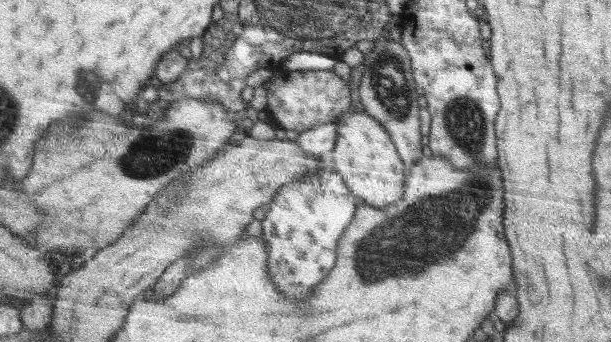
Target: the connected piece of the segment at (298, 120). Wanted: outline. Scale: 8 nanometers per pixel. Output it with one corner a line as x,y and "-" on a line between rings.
333,70
290,71
272,76
264,83
267,105
280,127
298,133
317,125
328,125
336,121
339,114
350,107
350,88

